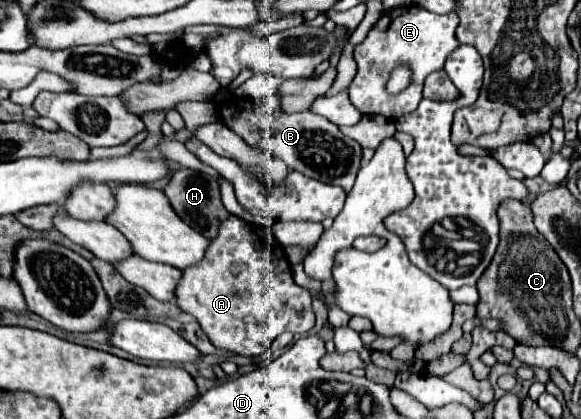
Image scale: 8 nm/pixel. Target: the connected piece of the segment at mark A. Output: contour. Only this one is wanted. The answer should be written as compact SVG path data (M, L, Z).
M231 215L221 223L219 237L211 241L205 259L199 265L193 265L183 271L183 279L175 293L177 293L177 305L199 321L201 329L217 349L225 349L245 357L261 355L263 351L269 349L273 339L285 331L307 333L315 325L311 295L307 293L307 289L301 289L293 281L287 255L273 237L271 229L247 223L235 215Z

